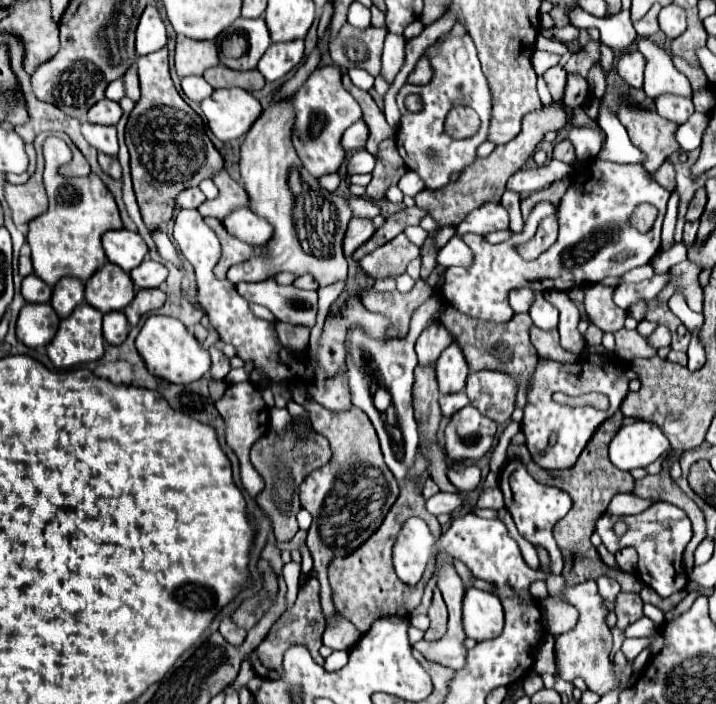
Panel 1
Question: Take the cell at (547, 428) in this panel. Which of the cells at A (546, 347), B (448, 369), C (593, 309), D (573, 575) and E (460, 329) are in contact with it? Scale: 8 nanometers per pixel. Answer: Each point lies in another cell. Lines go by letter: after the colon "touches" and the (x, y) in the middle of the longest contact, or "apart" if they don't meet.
A: touches (563, 362)
B: apart
C: apart
D: touches (589, 440)
E: touches (530, 385)

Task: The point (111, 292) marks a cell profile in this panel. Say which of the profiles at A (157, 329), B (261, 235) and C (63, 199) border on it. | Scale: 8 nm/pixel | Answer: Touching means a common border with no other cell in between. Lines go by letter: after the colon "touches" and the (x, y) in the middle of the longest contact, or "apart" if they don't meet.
A: apart
B: apart
C: touches (95, 271)

